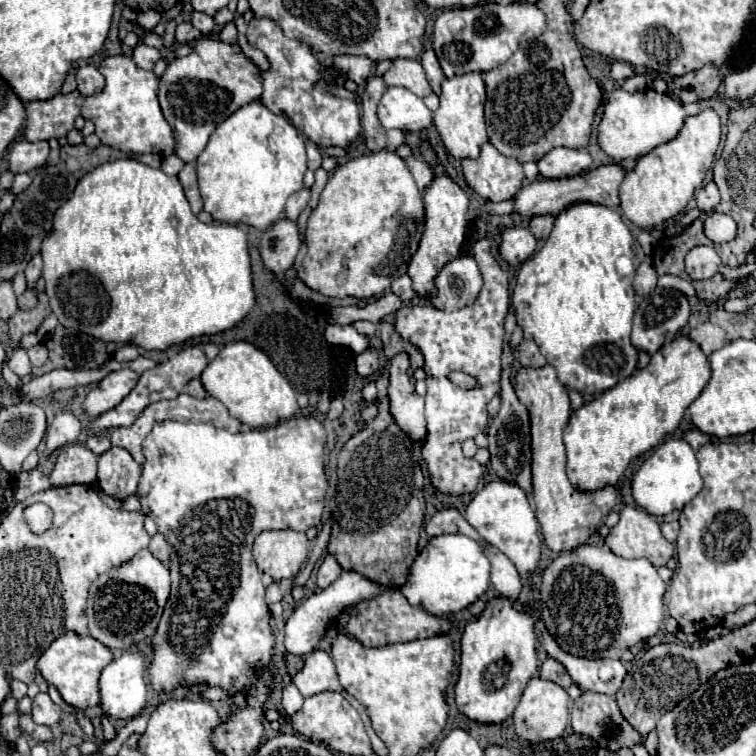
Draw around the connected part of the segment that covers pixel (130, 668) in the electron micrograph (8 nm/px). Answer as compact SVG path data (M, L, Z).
M138 648L122 652L116 660L112 660L100 676L100 696L102 696L102 708L108 716L126 720L140 714L146 706L146 684L144 684L144 670L146 662Z

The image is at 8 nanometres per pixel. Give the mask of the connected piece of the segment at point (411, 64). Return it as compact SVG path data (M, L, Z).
M406 58L392 60L392 66L382 74L382 80L386 86L408 88L420 98L426 98L428 94L432 94L420 60L406 60Z

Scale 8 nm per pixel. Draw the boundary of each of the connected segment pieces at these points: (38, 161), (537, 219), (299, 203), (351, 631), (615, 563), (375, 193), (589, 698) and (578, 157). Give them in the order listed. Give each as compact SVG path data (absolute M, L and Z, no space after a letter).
M14 142L8 152L8 170L12 174L32 172L46 162L48 152L48 142Z
M534 216L530 220L530 232L542 240L542 238L548 238L548 234L552 232L552 226L554 226L554 216Z
M302 188L302 190L298 190L296 194L292 194L292 196L288 198L288 202L286 202L284 218L296 222L296 220L298 220L298 214L306 208L308 200L310 200L310 190L304 190L304 188Z
M400 590L364 600L356 604L354 608L346 610L340 620L344 624L344 630L348 636L360 640L364 646L386 646L392 642L406 642L414 638L428 638L428 636L440 636L446 634L452 628L452 622L444 616L434 616L422 606L410 606L408 600L400 594Z
M584 544L570 552L562 552L544 570L542 586L540 586L542 620L548 632L558 642L558 646L574 656L620 658L624 650L636 646L638 642L658 632L664 616L664 592L666 592L664 580L658 576L656 568L646 558L626 560L622 556L616 556L608 548Z
M374 152L354 158L344 166L338 166L320 194L318 206L312 210L306 226L308 252L298 270L298 278L312 290L330 296L346 298L356 296L360 300L378 298L394 278L406 272L408 260L418 248L424 230L424 206L420 190L408 172L404 160L394 152Z
M584 692L578 700L574 700L572 728L578 734L592 736L610 752L642 742L642 736L620 714L616 700L606 694Z
M554 148L540 162L540 174L546 178L568 178L578 176L592 166L592 156L588 150L570 150L570 148Z

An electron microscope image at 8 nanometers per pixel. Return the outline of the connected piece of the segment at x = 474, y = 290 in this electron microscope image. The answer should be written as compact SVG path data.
M460 256L448 262L434 278L438 294L426 294L426 300L438 310L458 310L474 302L482 288L482 276L472 256Z

